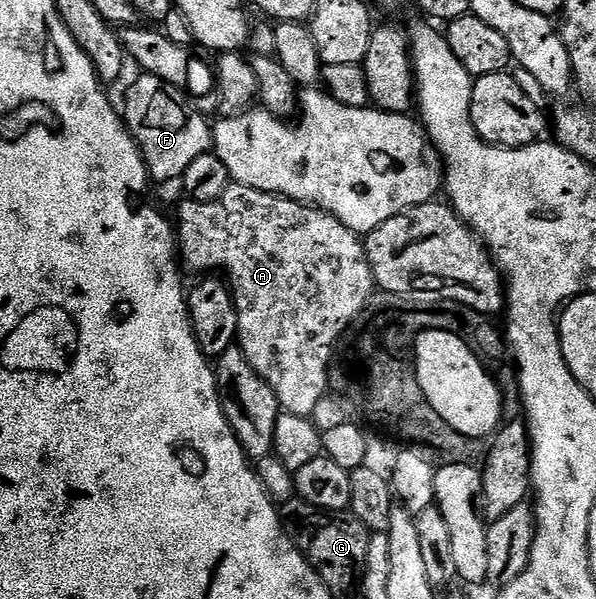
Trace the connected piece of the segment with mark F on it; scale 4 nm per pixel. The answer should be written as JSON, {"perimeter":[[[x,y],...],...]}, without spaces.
{"perimeter":[[[142,73],[131,83],[126,93],[126,102],[120,105],[126,129],[130,132],[130,138],[138,144],[151,182],[177,182],[184,175],[188,163],[196,159],[196,155],[211,152],[211,122],[206,122],[186,102],[185,95],[179,86],[164,83],[164,79],[156,79],[151,73]]]}

